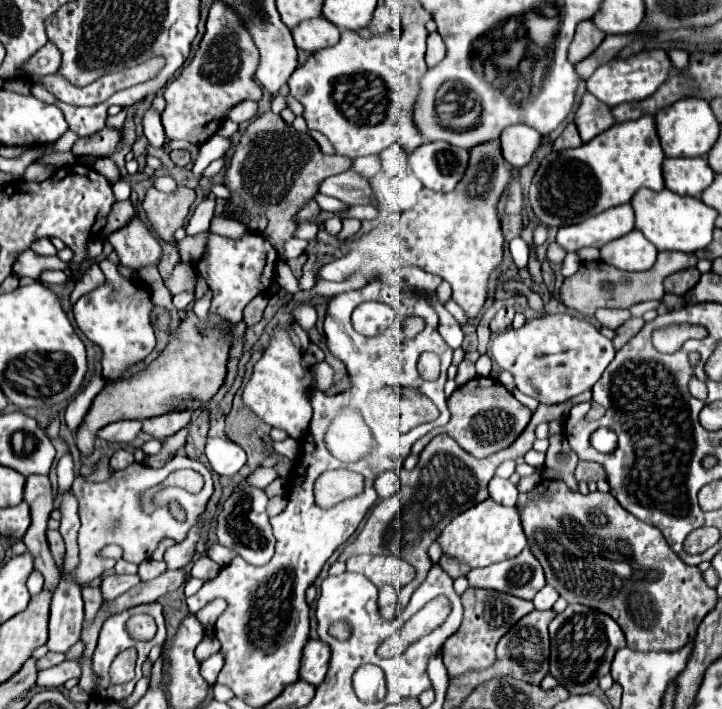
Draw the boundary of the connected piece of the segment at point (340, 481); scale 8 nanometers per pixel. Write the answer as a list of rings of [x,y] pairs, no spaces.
[[[340,468],[324,472],[314,484],[316,504],[320,508],[332,508],[334,504],[360,494],[364,488],[364,478],[358,472]]]

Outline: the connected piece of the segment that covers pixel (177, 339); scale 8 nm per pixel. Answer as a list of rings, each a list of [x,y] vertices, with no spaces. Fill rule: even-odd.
[[[186,310],[186,318],[178,324],[176,330],[170,332],[168,346],[164,352],[142,372],[134,374],[130,380],[110,382],[102,388],[102,392],[94,398],[84,424],[76,432],[76,446],[84,456],[92,454],[96,432],[116,420],[144,420],[152,416],[160,416],[174,410],[204,410],[210,398],[220,390],[226,378],[228,352],[232,346],[232,328],[234,324],[226,322],[226,328],[220,328],[224,322],[218,316],[208,314],[206,322],[200,322],[192,310]],[[200,326],[206,326],[208,334],[200,332]]]

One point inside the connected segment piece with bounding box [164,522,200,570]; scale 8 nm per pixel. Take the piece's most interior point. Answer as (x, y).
(179, 555)

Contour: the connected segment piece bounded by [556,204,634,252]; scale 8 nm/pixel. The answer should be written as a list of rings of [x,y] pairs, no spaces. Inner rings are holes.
[[[630,204],[618,208],[608,208],[600,216],[592,216],[582,224],[562,226],[558,230],[556,242],[568,252],[576,252],[584,246],[602,248],[604,244],[628,234],[634,230],[634,212]]]

